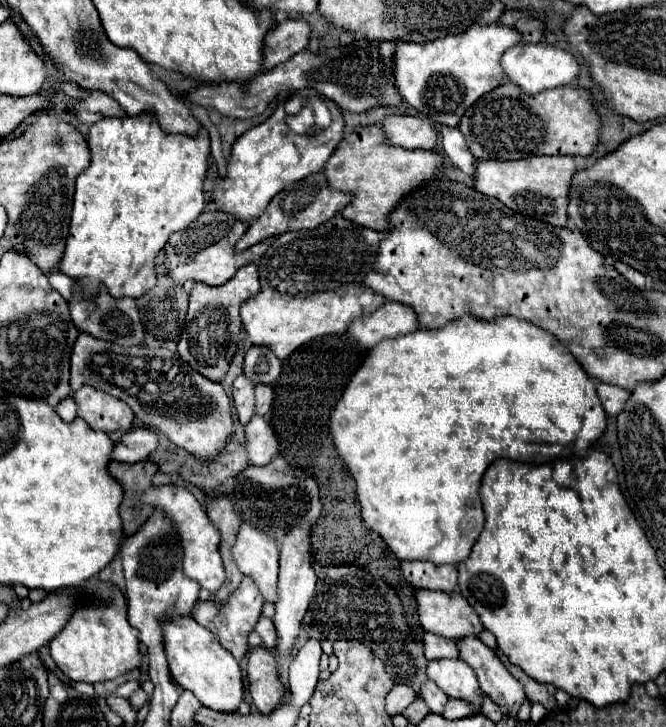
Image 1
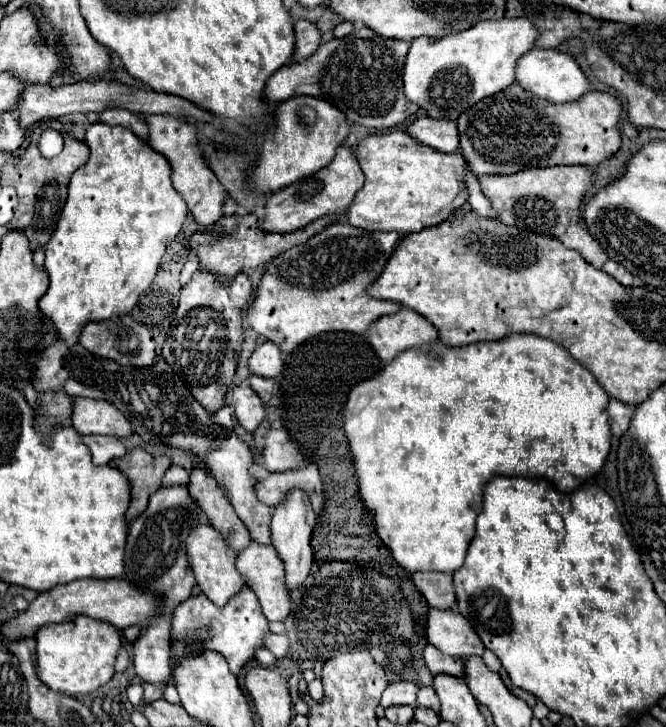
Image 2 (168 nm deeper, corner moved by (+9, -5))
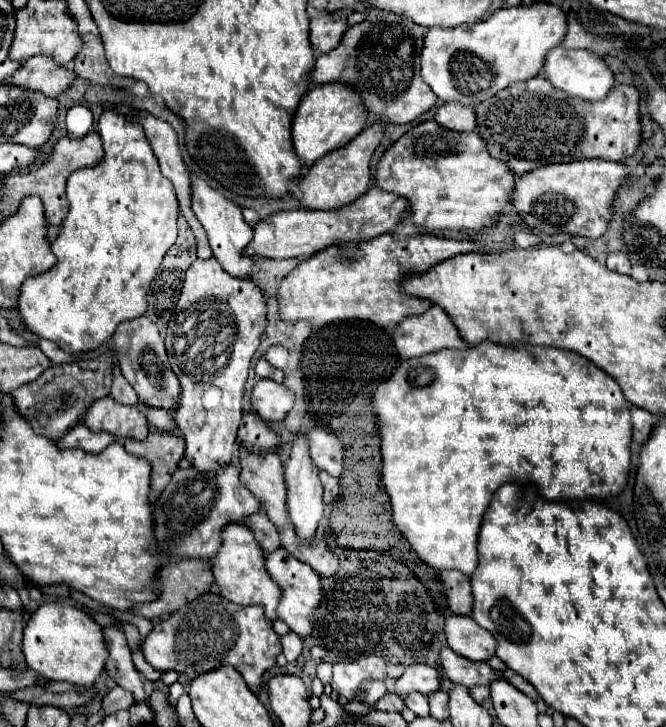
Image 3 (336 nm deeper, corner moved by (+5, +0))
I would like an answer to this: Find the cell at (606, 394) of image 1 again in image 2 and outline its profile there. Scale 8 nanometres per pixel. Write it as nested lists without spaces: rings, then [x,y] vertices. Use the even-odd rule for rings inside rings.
[[[610,399],[608,417],[610,417],[610,429],[612,429],[614,437],[620,437],[628,429],[632,411],[634,411],[632,405],[624,405],[624,403],[616,401],[616,399]]]

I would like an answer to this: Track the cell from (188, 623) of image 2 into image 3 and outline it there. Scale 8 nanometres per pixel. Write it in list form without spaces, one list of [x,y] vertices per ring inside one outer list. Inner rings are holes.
[[[204,594],[194,602],[180,608],[170,618],[154,624],[152,632],[142,642],[146,662],[156,670],[176,670],[186,674],[188,680],[222,666],[234,666],[258,696],[262,688],[262,676],[276,666],[276,658],[282,654],[280,636],[274,632],[272,622],[266,624],[264,610],[258,606],[238,606],[218,594]]]

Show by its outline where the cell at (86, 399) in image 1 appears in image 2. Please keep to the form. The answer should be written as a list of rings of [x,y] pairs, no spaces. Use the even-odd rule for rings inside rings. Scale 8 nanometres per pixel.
[[[76,397],[72,409],[74,429],[80,435],[114,435],[122,439],[132,433],[128,419],[106,401]]]

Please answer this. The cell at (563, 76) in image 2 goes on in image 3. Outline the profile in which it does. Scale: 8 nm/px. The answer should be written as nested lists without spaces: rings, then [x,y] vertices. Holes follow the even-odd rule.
[[[556,46],[546,56],[544,72],[554,88],[558,88],[570,96],[582,98],[582,100],[602,100],[616,84],[614,72],[604,62],[604,58],[598,54],[592,54],[588,50],[566,50],[562,46]]]

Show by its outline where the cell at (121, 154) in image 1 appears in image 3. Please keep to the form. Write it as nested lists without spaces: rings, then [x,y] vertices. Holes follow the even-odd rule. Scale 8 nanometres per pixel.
[[[104,110],[98,120],[98,134],[104,142],[104,160],[92,168],[76,170],[68,178],[70,212],[62,222],[62,232],[52,244],[56,264],[42,276],[28,276],[18,298],[18,312],[24,328],[40,338],[62,346],[66,354],[78,356],[96,350],[112,338],[116,326],[144,316],[150,282],[170,246],[176,242],[178,200],[172,184],[162,176],[158,160],[142,132],[142,126],[116,110]]]

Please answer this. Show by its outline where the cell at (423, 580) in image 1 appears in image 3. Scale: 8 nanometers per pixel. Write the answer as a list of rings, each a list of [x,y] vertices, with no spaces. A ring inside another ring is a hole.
[[[442,570],[440,582],[446,588],[446,598],[452,614],[470,614],[472,608],[472,588],[470,588],[470,576],[458,572],[458,570]]]

